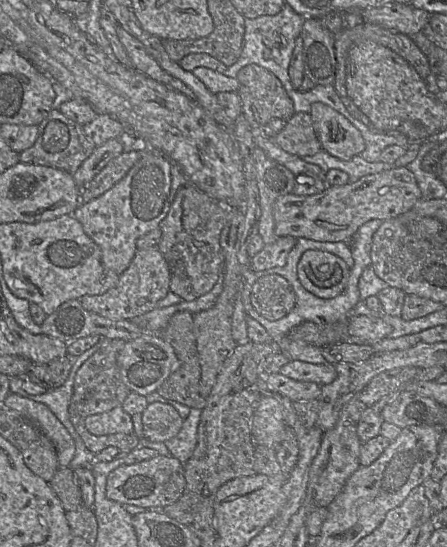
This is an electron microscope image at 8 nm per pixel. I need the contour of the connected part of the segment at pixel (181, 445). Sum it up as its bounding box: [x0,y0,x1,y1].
[164,408,202,465]

